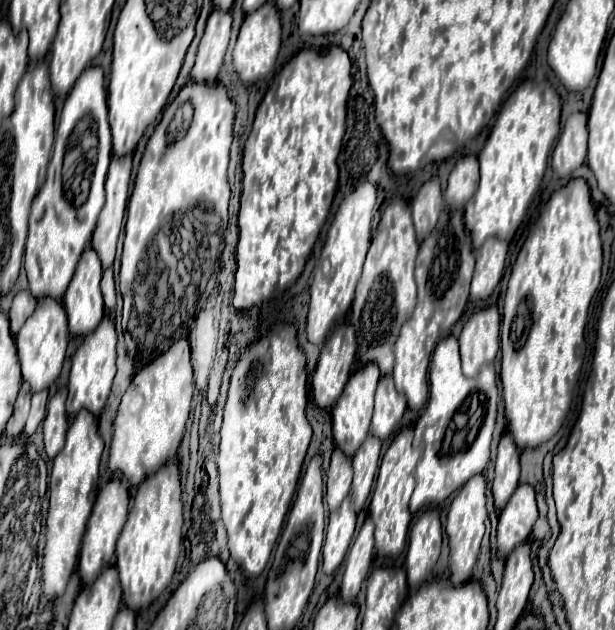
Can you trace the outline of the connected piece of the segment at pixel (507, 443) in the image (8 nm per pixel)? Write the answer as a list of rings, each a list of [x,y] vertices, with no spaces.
[[[504,433],[500,443],[498,443],[498,455],[494,463],[494,481],[492,481],[492,495],[494,495],[494,505],[496,509],[502,509],[514,489],[518,487],[518,475],[520,475],[520,465],[518,465],[520,449],[514,443],[510,433]]]

